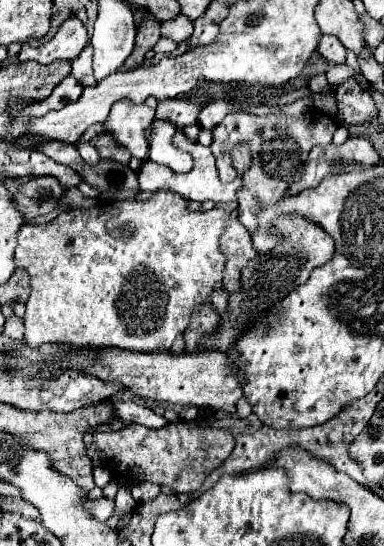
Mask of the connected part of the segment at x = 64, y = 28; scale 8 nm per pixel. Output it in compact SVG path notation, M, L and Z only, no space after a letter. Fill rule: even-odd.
M71 17L59 27L55 37L49 39L47 43L39 47L31 47L29 43L23 43L19 61L37 61L45 65L61 59L73 61L83 51L85 45L87 45L87 29L77 17Z

